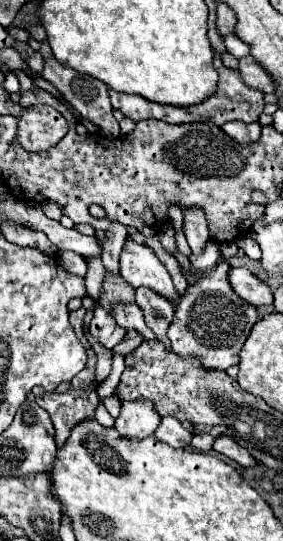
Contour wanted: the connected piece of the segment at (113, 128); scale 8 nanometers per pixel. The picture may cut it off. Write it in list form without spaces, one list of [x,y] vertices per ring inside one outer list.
[[[47,39],[40,45],[40,51],[45,59],[43,78],[49,80],[49,82],[81,112],[83,118],[87,118],[89,122],[101,126],[101,130],[103,130],[105,136],[119,136],[119,122],[117,122],[115,116],[113,116],[113,106],[111,106],[111,102],[109,102],[109,90],[107,90],[107,86],[105,86],[101,80],[95,80],[95,78],[91,78],[91,76],[85,76],[85,74],[79,74],[79,72],[75,72],[75,70],[71,70],[71,68],[61,66],[61,64],[55,60],[53,50],[51,50]]]

